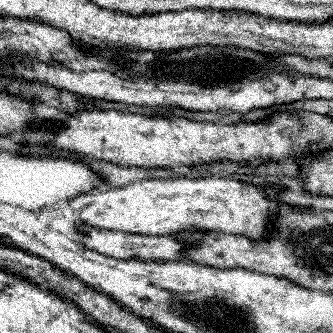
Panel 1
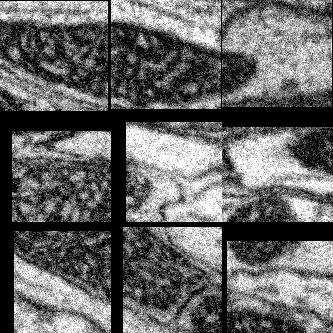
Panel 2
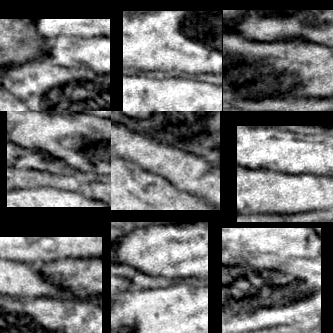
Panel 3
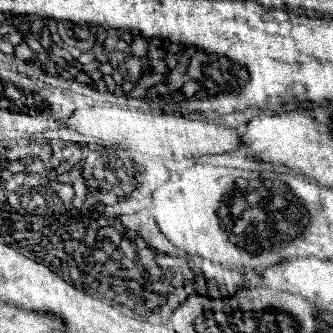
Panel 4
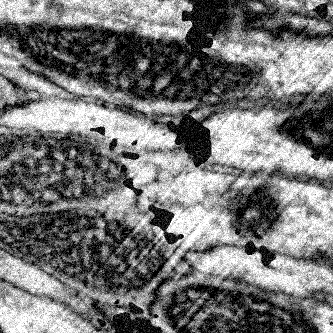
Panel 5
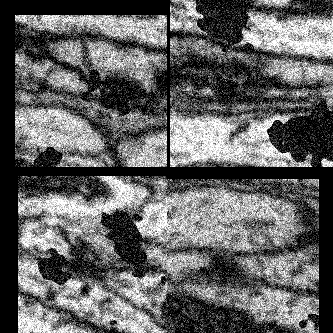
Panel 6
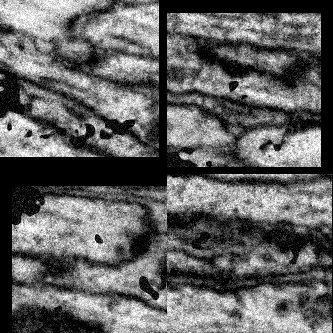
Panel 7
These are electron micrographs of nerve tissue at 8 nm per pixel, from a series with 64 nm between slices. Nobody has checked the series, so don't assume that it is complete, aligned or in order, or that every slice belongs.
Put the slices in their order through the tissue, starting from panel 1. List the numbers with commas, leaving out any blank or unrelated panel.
1, 7, 6, 3, 5, 2, 4

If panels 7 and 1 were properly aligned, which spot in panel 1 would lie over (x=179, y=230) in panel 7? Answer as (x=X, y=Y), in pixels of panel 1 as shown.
(x=175, y=64)

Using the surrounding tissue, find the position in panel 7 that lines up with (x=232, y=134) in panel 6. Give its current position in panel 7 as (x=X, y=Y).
(x=228, y=307)

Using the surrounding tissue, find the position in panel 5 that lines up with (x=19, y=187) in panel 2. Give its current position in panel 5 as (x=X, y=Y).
(x=8, y=166)

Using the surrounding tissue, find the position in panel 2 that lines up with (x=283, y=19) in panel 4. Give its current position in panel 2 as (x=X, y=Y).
(x=282, y=11)

